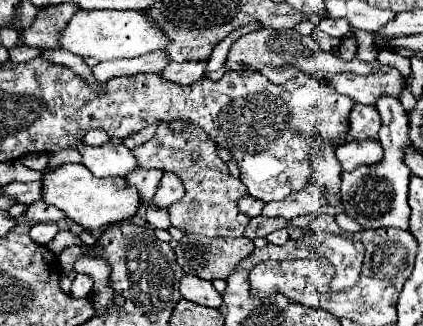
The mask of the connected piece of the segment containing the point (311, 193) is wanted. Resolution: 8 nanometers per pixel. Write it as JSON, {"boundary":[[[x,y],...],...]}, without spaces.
{"boundary":[[[307,183],[305,189],[291,193],[283,201],[267,203],[263,209],[265,217],[283,217],[283,219],[293,219],[305,213],[315,213],[321,207],[325,207],[329,201],[325,197],[325,187],[319,183]]]}

